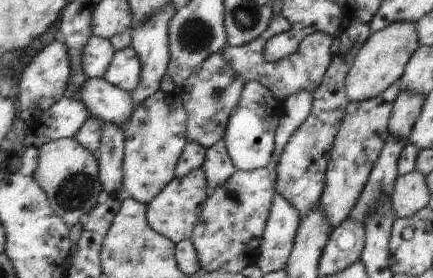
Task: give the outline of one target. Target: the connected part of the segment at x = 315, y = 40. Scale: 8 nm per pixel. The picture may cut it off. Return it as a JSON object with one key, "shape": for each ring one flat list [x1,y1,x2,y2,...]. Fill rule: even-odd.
{"shape":[[273,16,269,22,268,28,257,39,251,43,242,46,225,46,222,50,223,56,233,69,246,82,259,82,267,88,278,99,284,101,298,91,305,90,314,92,322,83,322,79,331,63,333,53,330,51,332,38,319,32,308,35,300,41,296,52,293,52,286,58,281,58,277,62,268,62,265,60,265,44,275,36,285,35,291,29,291,24,282,16]]}

